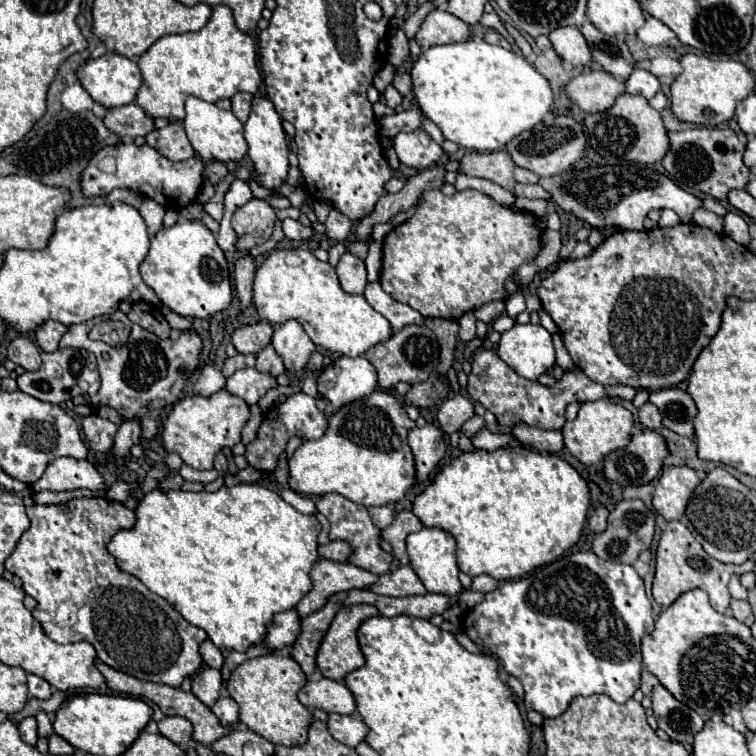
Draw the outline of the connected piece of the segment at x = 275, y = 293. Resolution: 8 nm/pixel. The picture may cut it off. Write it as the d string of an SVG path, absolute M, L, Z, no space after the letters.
M301 248L275 250L267 256L255 272L253 304L263 320L283 324L295 318L317 346L345 356L361 356L375 344L393 336L391 324L369 306L363 294L343 292L335 268Z

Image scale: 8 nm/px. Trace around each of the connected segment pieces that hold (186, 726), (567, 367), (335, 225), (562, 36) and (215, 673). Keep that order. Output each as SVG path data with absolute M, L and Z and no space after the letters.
M167 716L159 722L159 732L171 742L183 746L193 740L193 724L181 716Z
M553 334L553 342L555 342L555 352L557 352L557 364L563 368L563 372L571 372L575 368L571 356L567 354L565 346L563 346L563 340L561 340L561 334Z
M333 208L333 210L329 212L327 220L325 220L325 228L327 228L325 234L327 234L329 238L341 242L341 240L345 240L345 238L349 236L351 226L353 226L353 222L351 222L347 216L343 216L339 210Z
M567 26L567 28L557 28L549 34L549 40L553 44L553 48L557 50L557 54L571 62L573 66L587 66L591 62L591 52L587 46L587 40L583 38L581 30L575 26Z
M203 666L197 674L191 678L191 690L193 694L207 706L213 706L215 700L219 698L219 688L221 688L221 672L209 666Z

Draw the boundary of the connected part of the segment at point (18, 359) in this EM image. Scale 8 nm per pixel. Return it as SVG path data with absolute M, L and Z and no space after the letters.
M19 336L15 338L9 348L7 348L7 358L11 362L15 362L17 366L29 370L29 372L35 372L39 370L41 366L41 358L39 358L39 348L37 344L31 340L31 338L25 338L25 336Z

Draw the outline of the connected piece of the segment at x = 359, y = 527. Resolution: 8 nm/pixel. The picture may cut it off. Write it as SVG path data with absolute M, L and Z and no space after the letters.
M325 494L325 496L321 496L321 498L315 502L315 506L317 506L317 510L319 510L319 512L329 520L329 524L331 524L329 538L331 538L331 540L345 540L345 542L351 544L351 548L353 548L353 554L351 554L351 558L349 558L351 564L357 564L357 566L361 566L361 568L377 574L377 576L389 572L389 566L391 566L391 562L393 562L393 556L387 554L387 552L383 552L383 550L379 548L381 530L377 530L375 524L371 522L365 506L355 504L355 502L339 496L339 494Z

